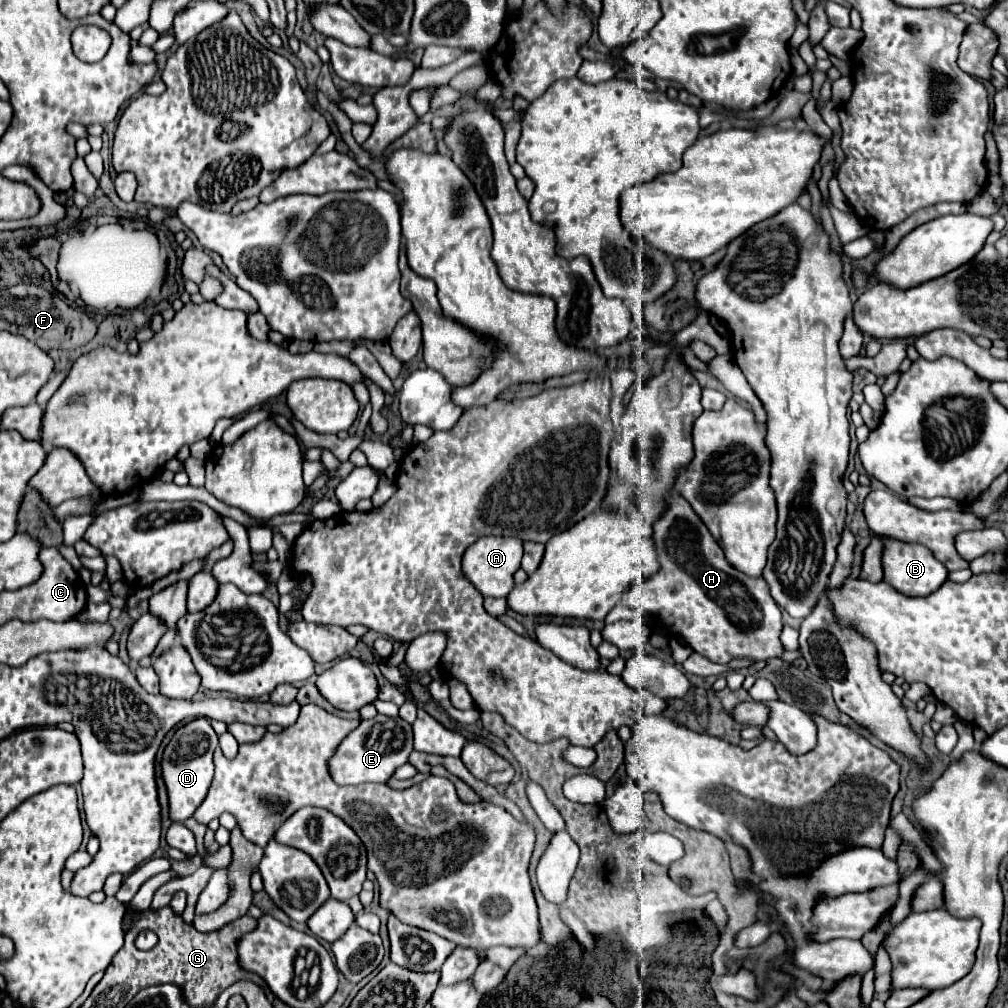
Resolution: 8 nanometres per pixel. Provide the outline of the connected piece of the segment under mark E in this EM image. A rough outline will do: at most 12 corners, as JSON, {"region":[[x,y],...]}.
{"region":[[361,721],[331,757],[339,785],[387,783],[413,751],[411,725]]}

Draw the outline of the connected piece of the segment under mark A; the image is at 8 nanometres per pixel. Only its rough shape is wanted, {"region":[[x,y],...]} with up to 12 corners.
{"region":[[481,537],[463,555],[483,597],[507,597],[521,567],[519,537]]}

